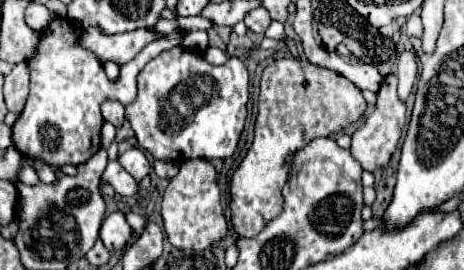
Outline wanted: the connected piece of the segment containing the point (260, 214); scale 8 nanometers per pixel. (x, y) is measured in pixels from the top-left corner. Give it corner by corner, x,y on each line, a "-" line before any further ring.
276,59
262,71
254,143
230,181
230,215
238,237
256,237
270,219
282,213
282,187
286,185
290,173
292,155
316,137
330,137
332,133
340,133
344,127
358,121
364,109
366,101
362,91
352,81
338,75
336,71
312,65
306,59

